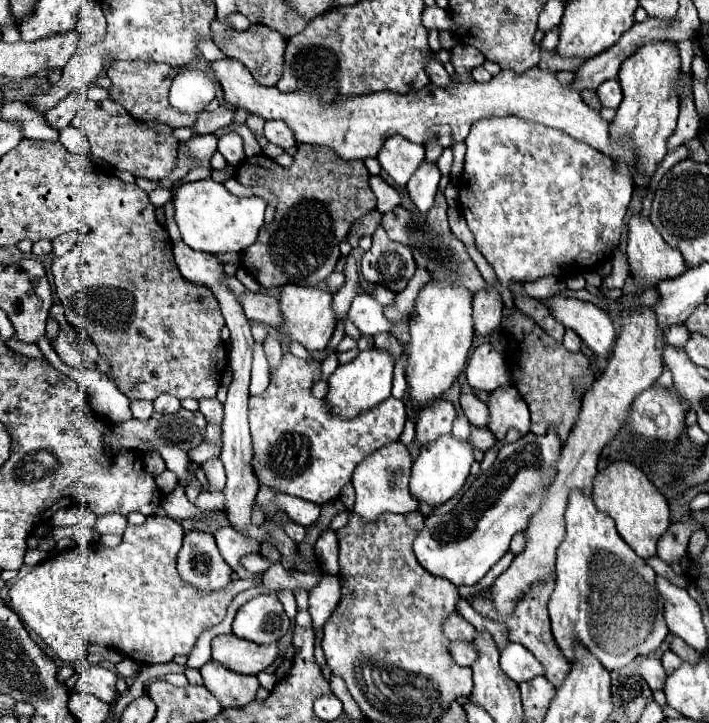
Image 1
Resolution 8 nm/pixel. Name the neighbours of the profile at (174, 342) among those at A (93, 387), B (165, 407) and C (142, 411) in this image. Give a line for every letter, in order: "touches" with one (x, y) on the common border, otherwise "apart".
A: touches (119, 389)
B: touches (167, 393)
C: touches (142, 399)

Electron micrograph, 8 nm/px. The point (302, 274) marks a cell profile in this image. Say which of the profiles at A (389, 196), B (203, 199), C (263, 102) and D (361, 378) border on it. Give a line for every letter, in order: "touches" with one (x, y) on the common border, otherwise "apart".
A: touches (373, 191)
B: touches (254, 241)
C: touches (332, 150)
D: apart

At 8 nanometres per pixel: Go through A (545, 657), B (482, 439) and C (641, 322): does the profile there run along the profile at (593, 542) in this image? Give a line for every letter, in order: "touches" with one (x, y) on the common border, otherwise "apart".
A: touches (550, 626)
B: apart
C: touches (564, 525)

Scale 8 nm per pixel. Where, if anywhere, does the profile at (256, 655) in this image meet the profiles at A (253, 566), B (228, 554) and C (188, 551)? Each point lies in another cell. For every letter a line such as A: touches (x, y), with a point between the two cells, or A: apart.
A: apart
B: apart
C: apart

